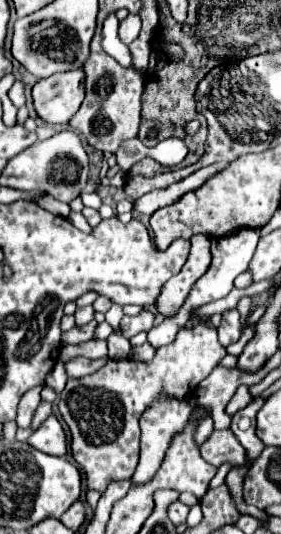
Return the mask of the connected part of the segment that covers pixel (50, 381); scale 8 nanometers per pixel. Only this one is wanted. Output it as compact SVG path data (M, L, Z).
M58 359L58 363L54 365L54 369L50 371L50 375L46 377L46 385L54 387L56 393L60 393L64 389L64 385L66 385L66 379L68 377L66 377L66 371L64 371L64 361Z

